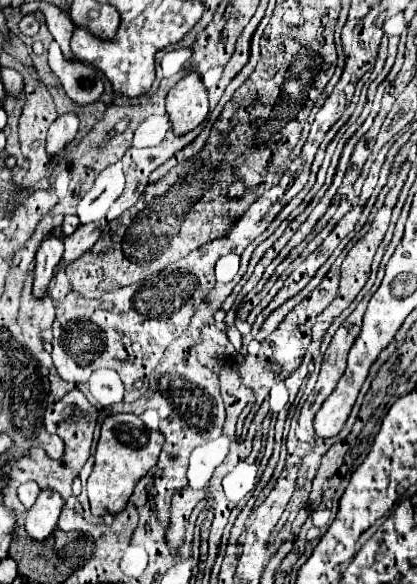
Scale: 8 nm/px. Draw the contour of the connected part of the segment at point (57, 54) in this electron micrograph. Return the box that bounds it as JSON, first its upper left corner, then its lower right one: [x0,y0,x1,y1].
[47,41,103,106]

